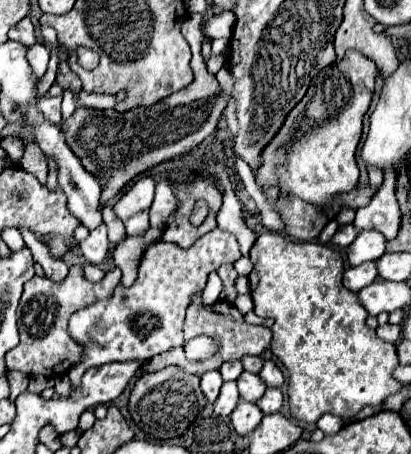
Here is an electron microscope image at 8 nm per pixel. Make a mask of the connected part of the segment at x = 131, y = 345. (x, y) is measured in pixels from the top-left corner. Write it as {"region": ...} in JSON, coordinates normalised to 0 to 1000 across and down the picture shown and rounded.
{"region":[[[533,500],[479,526],[460,548],[401,531],[358,548],[338,584],[338,610],[314,637],[285,628],[275,654],[236,663],[168,703],[173,742],[207,760],[197,800],[178,804],[168,817],[173,848],[192,857],[197,830],[217,808],[270,795],[358,795],[372,782],[445,760],[445,707],[460,667],[499,632],[513,597],[538,584],[562,584],[582,566],[586,553],[572,518]]]}

